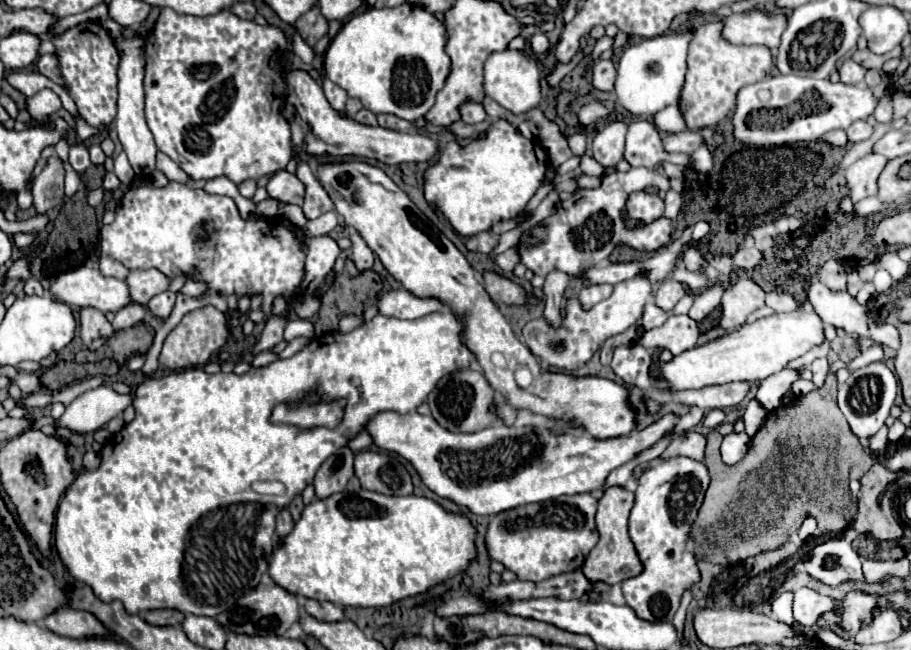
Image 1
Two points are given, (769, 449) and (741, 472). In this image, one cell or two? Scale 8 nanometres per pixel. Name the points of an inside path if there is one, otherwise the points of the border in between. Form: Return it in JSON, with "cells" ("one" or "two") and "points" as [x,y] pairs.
{"cells":"one","points":[[754,463]]}

